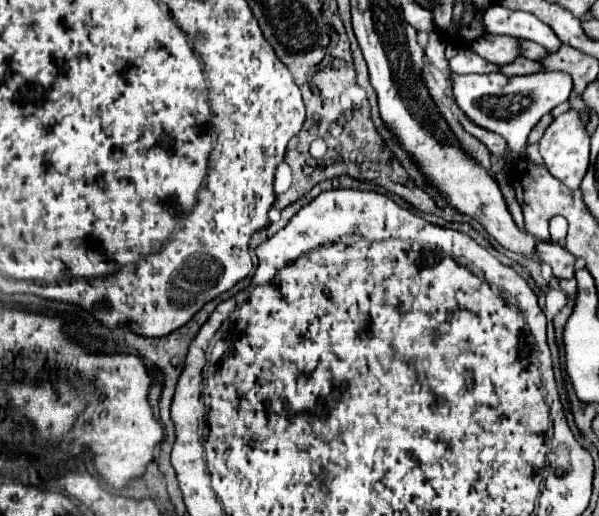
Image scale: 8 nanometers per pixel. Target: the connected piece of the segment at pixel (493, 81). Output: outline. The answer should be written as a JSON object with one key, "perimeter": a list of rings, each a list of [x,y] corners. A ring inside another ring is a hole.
{"perimeter":[[[542,72],[538,76],[504,76],[496,74],[452,74],[452,96],[458,108],[476,126],[496,132],[506,140],[508,154],[524,154],[528,134],[536,122],[558,104],[566,102],[572,92],[572,78],[566,72]]]}

